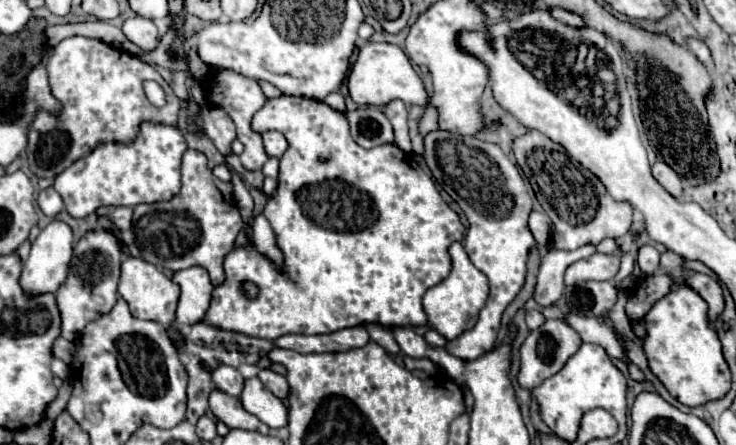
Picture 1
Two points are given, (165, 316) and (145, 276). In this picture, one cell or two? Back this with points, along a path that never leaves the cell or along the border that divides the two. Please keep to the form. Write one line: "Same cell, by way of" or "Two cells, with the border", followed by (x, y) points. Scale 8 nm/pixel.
Same cell, by way of (155, 296)

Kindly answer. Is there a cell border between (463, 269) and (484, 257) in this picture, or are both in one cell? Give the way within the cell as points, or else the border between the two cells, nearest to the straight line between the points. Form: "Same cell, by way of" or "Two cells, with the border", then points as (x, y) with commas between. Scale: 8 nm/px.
Two cells, with the border (463, 244), (471, 263), (487, 276), (490, 285), (489, 298), (480, 315), (476, 318)

